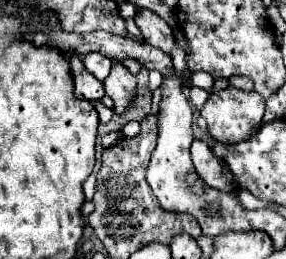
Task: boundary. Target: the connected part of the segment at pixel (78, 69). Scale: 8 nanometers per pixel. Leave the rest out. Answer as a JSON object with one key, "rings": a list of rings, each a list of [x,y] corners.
{"rings":[[[69,57],[69,67],[71,67],[71,77],[73,77],[73,93],[77,99],[87,99],[87,101],[99,101],[105,91],[103,91],[103,83],[97,81],[83,65],[81,57]]]}

